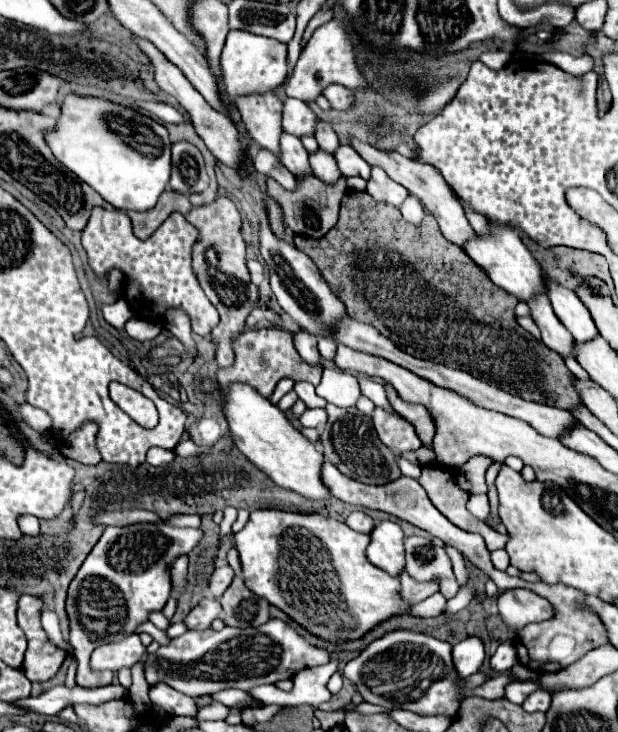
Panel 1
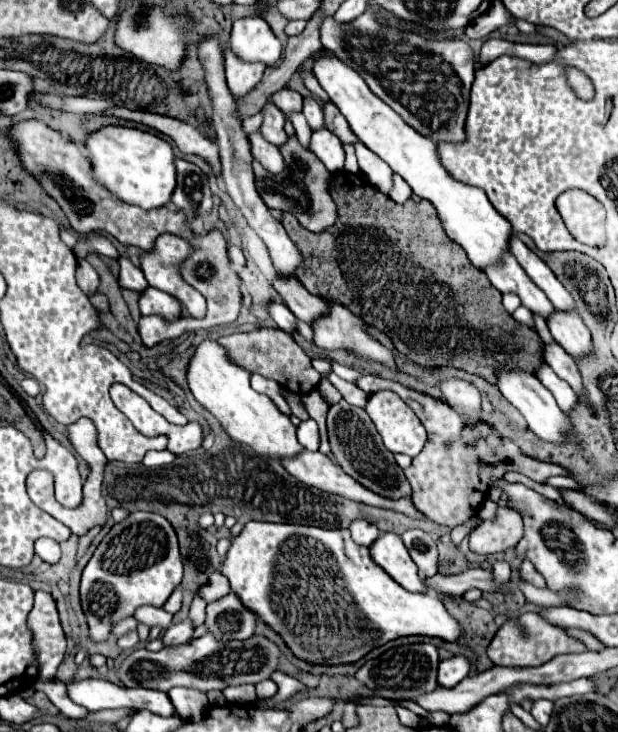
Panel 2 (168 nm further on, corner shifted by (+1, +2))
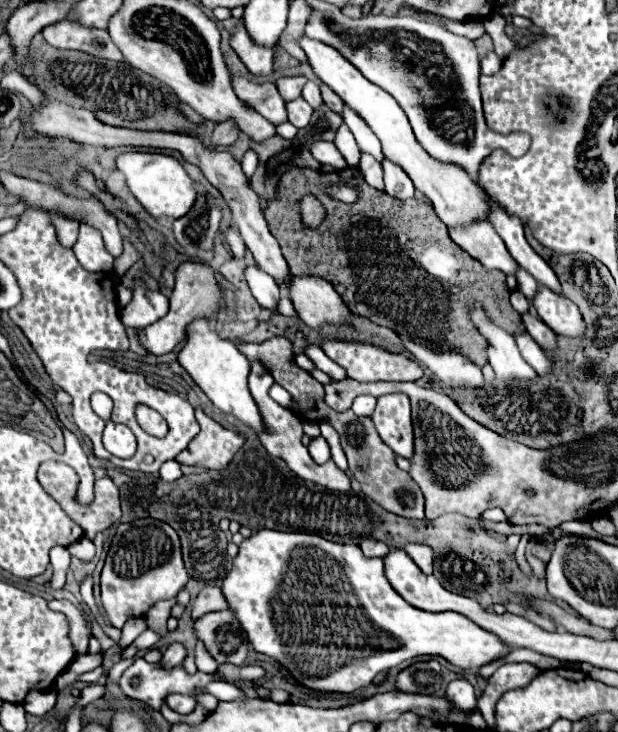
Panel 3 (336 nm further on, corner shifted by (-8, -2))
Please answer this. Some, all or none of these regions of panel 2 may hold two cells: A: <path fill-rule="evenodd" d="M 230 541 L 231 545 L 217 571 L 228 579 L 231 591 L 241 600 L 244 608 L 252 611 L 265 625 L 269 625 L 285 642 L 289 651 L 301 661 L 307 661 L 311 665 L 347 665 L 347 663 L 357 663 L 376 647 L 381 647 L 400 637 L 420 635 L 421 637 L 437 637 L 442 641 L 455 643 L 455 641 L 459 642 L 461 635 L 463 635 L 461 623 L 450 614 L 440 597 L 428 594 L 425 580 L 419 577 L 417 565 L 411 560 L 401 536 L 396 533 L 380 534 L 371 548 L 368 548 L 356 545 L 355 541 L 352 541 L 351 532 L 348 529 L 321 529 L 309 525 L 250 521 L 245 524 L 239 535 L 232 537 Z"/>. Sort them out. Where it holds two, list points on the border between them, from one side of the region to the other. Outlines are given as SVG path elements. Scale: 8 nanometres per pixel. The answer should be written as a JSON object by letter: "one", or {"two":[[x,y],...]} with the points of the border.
{"A":{"two":[[370,548],[370,558],[390,578],[408,591],[427,594]]}}

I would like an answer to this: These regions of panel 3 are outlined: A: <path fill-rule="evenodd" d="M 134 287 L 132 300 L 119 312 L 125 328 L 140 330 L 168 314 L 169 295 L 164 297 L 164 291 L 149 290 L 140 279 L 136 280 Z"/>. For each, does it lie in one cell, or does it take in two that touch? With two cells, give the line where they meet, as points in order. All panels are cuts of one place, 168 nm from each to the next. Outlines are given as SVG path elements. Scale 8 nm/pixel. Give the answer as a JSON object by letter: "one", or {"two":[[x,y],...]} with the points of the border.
{"A":"one"}

